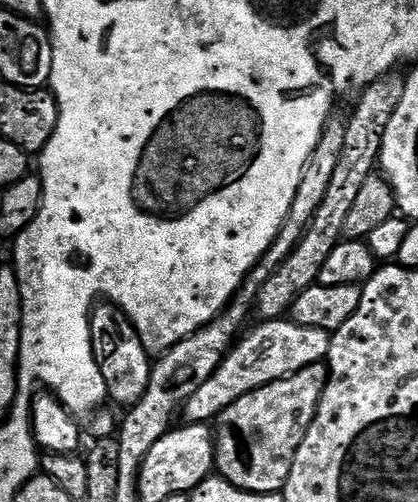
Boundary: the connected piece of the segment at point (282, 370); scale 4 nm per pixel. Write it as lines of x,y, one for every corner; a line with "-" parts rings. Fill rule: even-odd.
291,318
265,320
257,323
257,325
257,328
253,332
245,331
233,343
232,351
216,367
214,374
210,374
210,378
206,378
206,382
202,382
202,386
198,386
198,390
194,390
194,394
190,394
190,398
184,401
182,416
185,416
183,419
187,423
202,424
215,421
216,417
224,412
226,406
230,406
238,398
242,398
242,394
250,394
262,386
270,386
270,382
278,382
290,374
298,374
298,370
306,370
306,366
314,366
315,364
327,361
332,338
326,330
315,328
314,326
297,324

